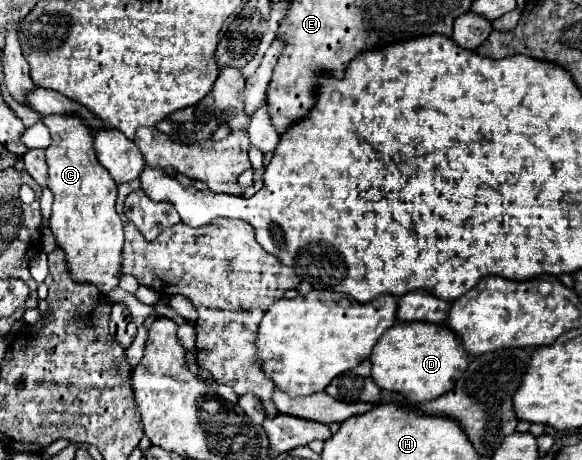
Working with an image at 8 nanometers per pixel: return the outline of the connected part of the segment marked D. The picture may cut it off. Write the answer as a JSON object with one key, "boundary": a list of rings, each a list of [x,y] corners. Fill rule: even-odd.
{"boundary":[[[396,322],[374,346],[370,354],[372,378],[382,390],[398,392],[414,404],[434,400],[462,376],[470,364],[470,354],[462,348],[462,340],[444,324],[430,322]]]}

